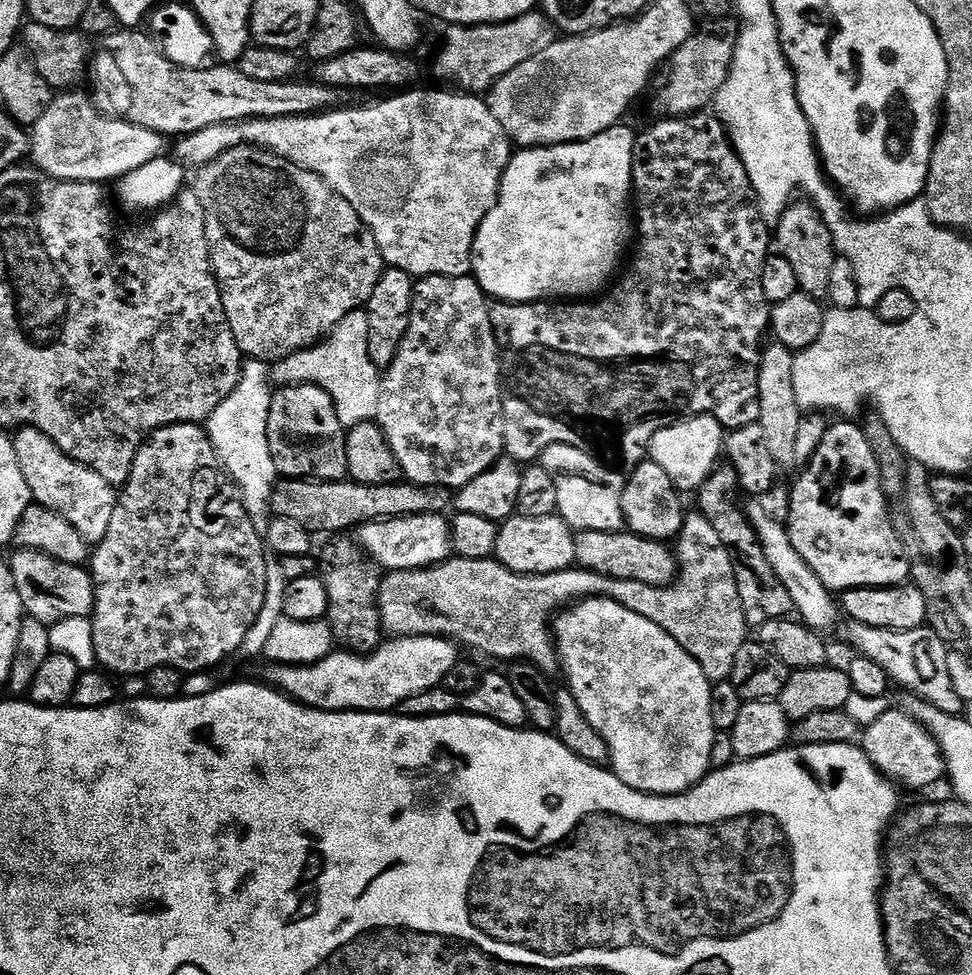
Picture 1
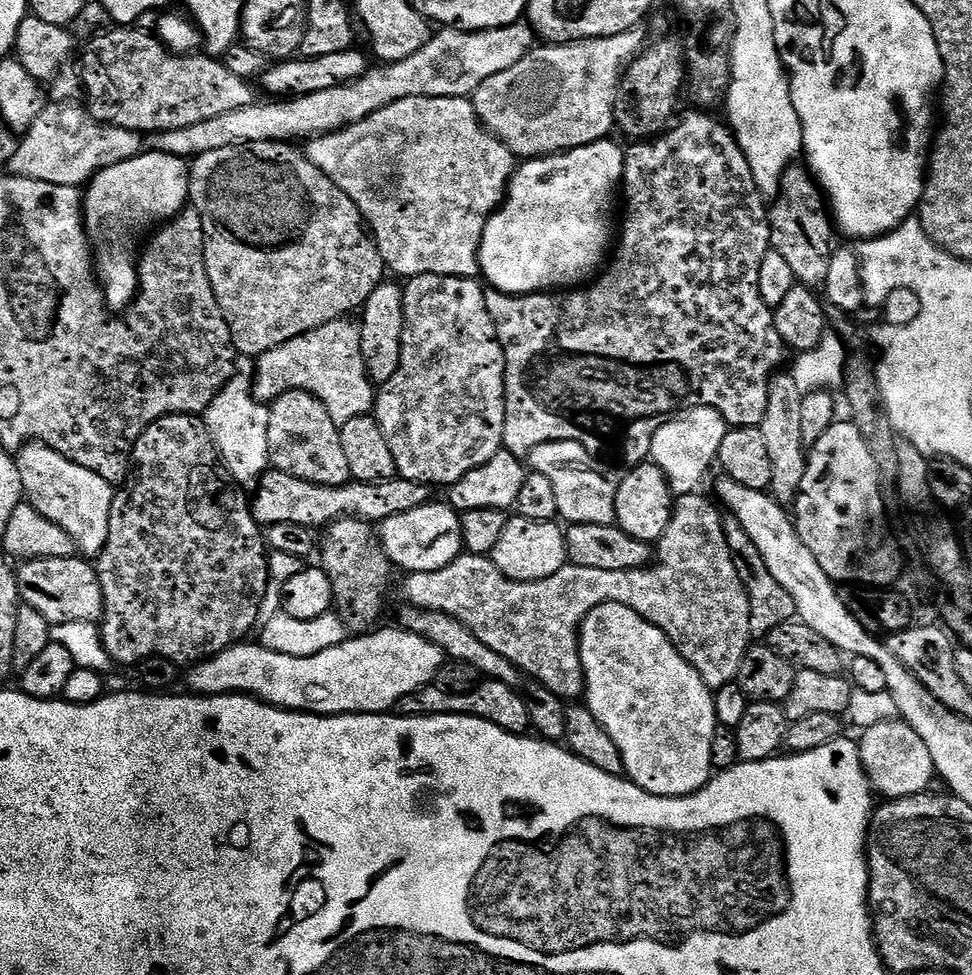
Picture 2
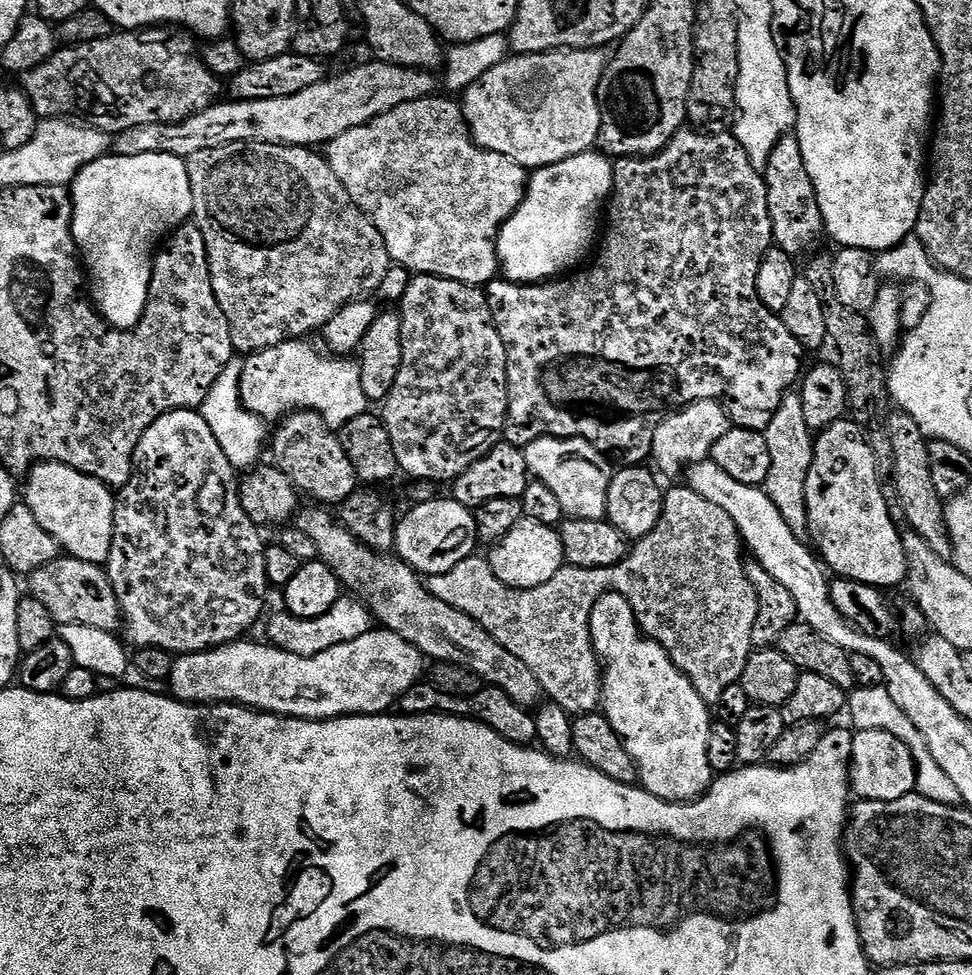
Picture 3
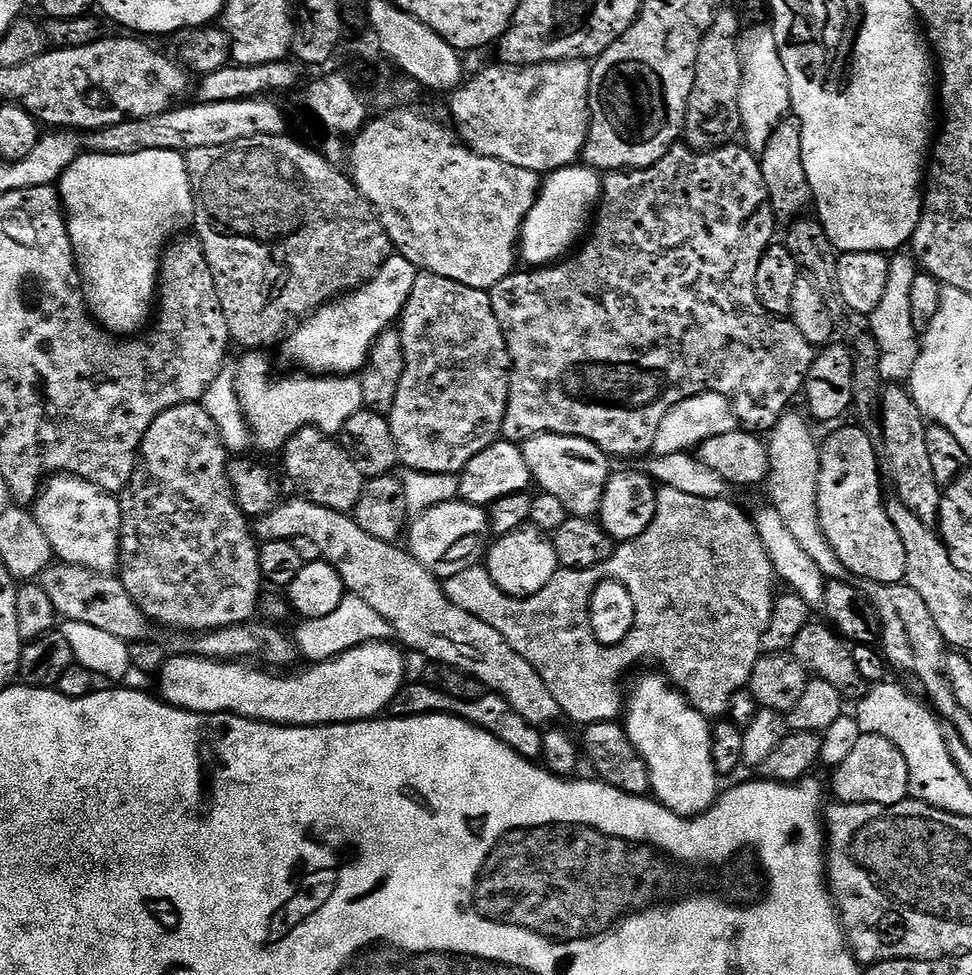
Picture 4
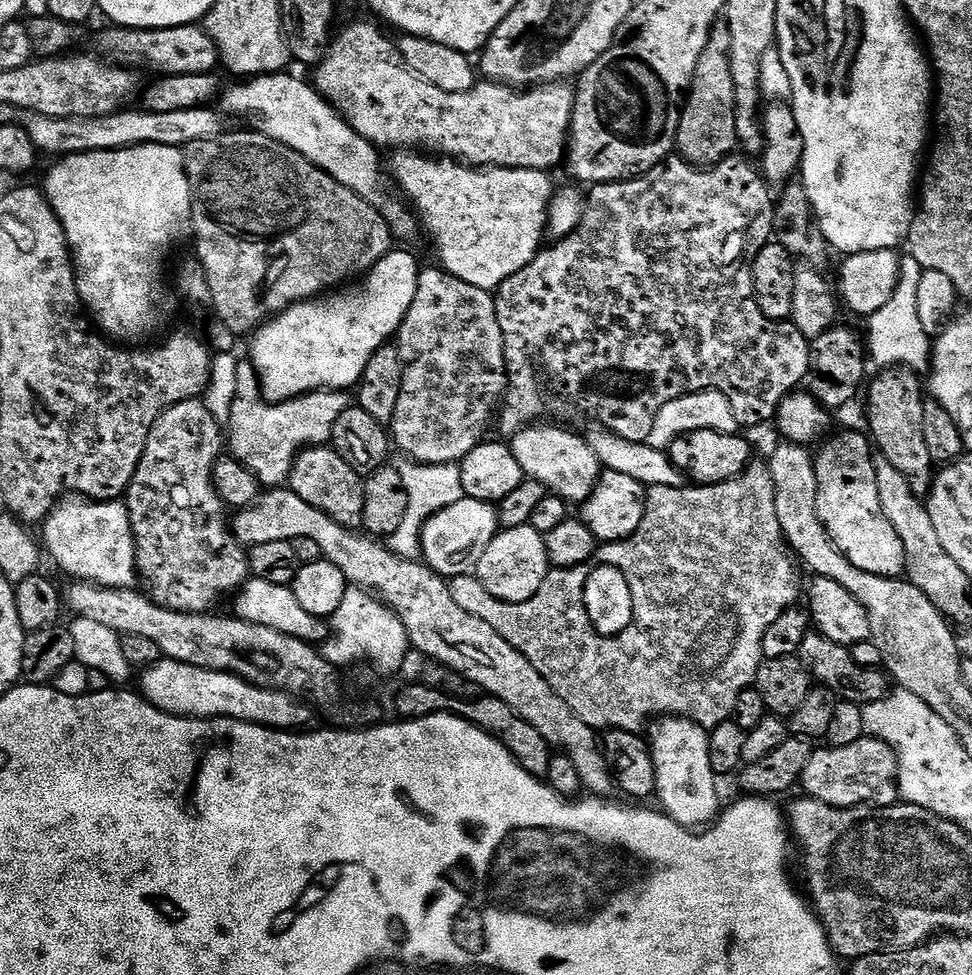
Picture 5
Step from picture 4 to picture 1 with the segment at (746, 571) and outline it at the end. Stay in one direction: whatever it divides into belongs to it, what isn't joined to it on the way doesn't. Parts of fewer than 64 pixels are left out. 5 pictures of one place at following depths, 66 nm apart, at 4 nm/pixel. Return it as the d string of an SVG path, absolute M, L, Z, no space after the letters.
M685 515L684 525L674 541L676 557L676 579L666 587L646 586L646 582L619 580L590 570L573 566L561 572L551 572L541 576L523 576L511 572L505 564L495 558L471 560L470 558L449 558L441 564L431 564L428 568L407 568L397 572L388 572L380 581L376 594L376 607L381 629L389 637L398 636L442 636L465 644L468 648L477 648L496 660L528 661L541 671L552 674L557 671L558 657L554 643L554 632L550 621L554 614L565 606L594 596L603 596L613 600L642 618L650 618L656 624L663 624L667 632L702 666L709 680L727 681L734 670L734 658L738 650L749 639L750 629L746 614L742 614L742 598L738 598L738 584L734 582L732 556L722 546L722 540L714 531L714 526L705 516Z

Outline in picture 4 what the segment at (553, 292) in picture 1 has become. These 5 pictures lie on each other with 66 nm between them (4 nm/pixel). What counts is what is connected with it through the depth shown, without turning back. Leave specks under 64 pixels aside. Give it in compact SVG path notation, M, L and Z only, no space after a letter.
M577 162L568 168L559 168L556 172L547 173L543 177L542 187L536 196L534 206L524 219L524 227L520 230L518 252L523 263L525 260L528 263L525 265L528 266L551 266L565 259L570 249L589 227L601 195L601 173L583 163Z

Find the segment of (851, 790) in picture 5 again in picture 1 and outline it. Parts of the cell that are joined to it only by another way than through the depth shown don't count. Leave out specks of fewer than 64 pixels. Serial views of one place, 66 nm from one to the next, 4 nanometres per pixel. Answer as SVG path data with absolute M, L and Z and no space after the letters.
M889 710L862 732L862 747L872 765L893 784L904 788L928 788L946 776L938 742L907 710Z

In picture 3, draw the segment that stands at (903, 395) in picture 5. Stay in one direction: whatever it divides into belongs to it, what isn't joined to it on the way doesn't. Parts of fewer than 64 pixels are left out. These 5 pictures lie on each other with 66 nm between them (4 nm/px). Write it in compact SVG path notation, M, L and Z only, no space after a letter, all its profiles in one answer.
M899 410L889 415L888 433L890 446L894 450L892 485L896 487L895 503L900 504L900 512L904 515L906 522L904 524L920 535L936 554L945 558L951 557L952 543L944 513L946 501L940 497L938 490L934 490L934 481L930 478L928 437L922 434L922 430L918 430L918 424L914 422L914 418L910 418Z

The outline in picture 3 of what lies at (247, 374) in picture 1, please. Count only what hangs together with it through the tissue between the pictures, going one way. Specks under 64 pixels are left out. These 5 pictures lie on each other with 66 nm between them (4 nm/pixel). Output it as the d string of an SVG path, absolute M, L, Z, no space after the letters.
M232 359L226 366L226 370L222 370L222 374L218 374L218 382L214 382L214 386L210 386L210 394L206 394L206 402L198 410L207 425L210 426L211 433L222 446L226 458L237 470L248 470L261 463L263 456L260 455L263 452L265 455L266 452L265 421L261 420L259 416L250 414L250 410L246 410L246 406L242 402L240 383L242 382L243 365L243 359Z

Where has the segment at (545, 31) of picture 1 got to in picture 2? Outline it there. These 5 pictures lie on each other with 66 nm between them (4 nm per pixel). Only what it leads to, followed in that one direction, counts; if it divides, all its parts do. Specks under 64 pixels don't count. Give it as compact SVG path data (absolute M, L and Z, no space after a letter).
M517 22L510 26L467 32L455 26L444 26L433 31L432 37L418 50L418 54L410 54L410 58L402 58L397 64L377 63L369 67L367 74L349 84L334 86L334 90L318 90L318 94L306 94L281 99L279 102L263 104L257 102L250 106L242 106L242 110L230 110L230 114L218 114L218 118L210 118L208 122L198 122L198 126L186 126L182 130L166 130L153 132L147 137L146 144L153 152L170 154L181 158L195 158L206 150L222 150L222 146L249 144L250 142L301 142L313 136L324 136L327 132L336 132L340 128L360 122L370 114L398 102L402 98L462 98L472 97L486 82L486 78L494 78L494 74L502 74L502 70L510 70L517 62L522 62L526 54L532 51L538 37L527 23Z

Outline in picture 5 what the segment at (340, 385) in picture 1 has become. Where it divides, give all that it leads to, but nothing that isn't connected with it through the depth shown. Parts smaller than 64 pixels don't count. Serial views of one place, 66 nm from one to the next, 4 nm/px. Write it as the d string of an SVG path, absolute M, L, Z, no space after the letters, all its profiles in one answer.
M241 362L238 366L238 391L234 393L230 421L231 455L246 465L265 489L287 485L297 456L305 448L324 446L331 441L334 422L338 422L338 417L350 407L348 396L349 393L344 390L325 390L308 392L293 400L272 404L260 392L260 379L255 366L250 362Z

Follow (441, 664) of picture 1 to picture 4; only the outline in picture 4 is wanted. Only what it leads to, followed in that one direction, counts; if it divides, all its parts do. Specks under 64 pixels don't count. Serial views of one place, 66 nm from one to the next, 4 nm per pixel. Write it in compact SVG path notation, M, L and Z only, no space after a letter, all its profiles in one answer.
M377 642L374 644L363 644L357 648L351 648L342 653L341 656L335 656L332 660L322 660L313 663L311 666L304 666L301 672L289 671L287 674L277 674L272 670L265 670L260 666L253 666L248 662L233 662L230 660L204 660L200 656L185 656L183 654L172 654L165 659L164 665L160 667L158 679L160 679L160 692L164 703L173 704L175 708L184 708L188 712L209 712L209 714L218 714L225 712L226 714L234 714L241 716L247 720L260 720L264 724L285 724L287 728L318 728L321 724L353 724L356 720L370 720L381 715L380 712L389 707L394 698L394 694L398 694L398 690L404 687L406 677L404 677L404 656L395 643Z

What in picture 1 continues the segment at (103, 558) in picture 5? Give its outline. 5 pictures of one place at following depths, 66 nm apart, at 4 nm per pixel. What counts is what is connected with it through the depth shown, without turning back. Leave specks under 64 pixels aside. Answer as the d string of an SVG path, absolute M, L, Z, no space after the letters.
M25 426L19 429L12 445L18 454L18 466L22 466L22 478L26 478L26 486L30 486L33 501L62 514L62 518L66 518L66 522L70 522L70 526L74 526L74 530L78 530L89 545L99 544L110 526L110 514L114 514L117 489L93 468L79 464L58 450L58 446L36 428Z

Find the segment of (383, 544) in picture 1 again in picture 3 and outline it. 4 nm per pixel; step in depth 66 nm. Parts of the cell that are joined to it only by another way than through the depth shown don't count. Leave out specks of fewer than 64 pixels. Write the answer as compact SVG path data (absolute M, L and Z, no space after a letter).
M429 498L415 505L399 517L396 525L395 555L425 577L446 574L458 562L470 558L477 551L476 518L473 509L451 498Z

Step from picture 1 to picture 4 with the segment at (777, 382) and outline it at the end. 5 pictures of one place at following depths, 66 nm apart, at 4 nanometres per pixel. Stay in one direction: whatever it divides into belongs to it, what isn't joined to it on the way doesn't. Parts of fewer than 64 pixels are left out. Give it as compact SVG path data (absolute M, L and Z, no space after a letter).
M795 410L785 412L767 437L770 470L766 489L768 488L768 496L772 499L769 500L770 507L778 510L778 518L782 518L782 523L786 530L790 530L794 542L802 546L802 550L816 563L821 574L828 580L842 580L846 576L842 562L834 554L818 522L816 479L820 465L820 444L812 437L813 425L801 416Z

